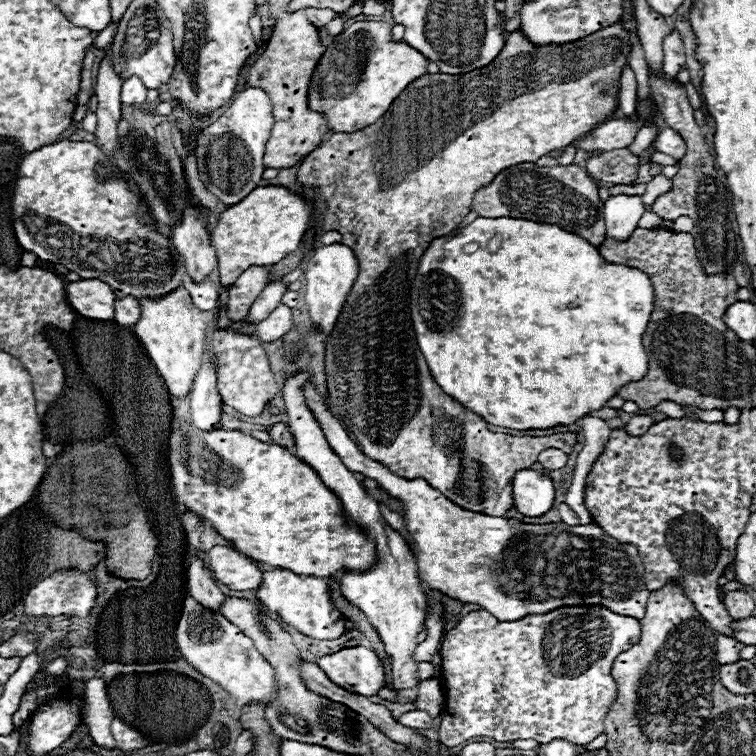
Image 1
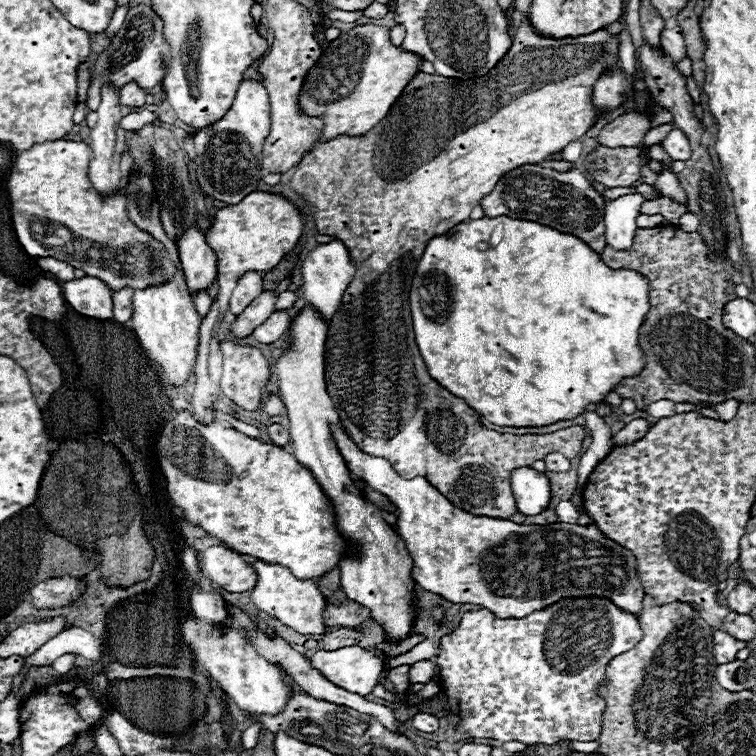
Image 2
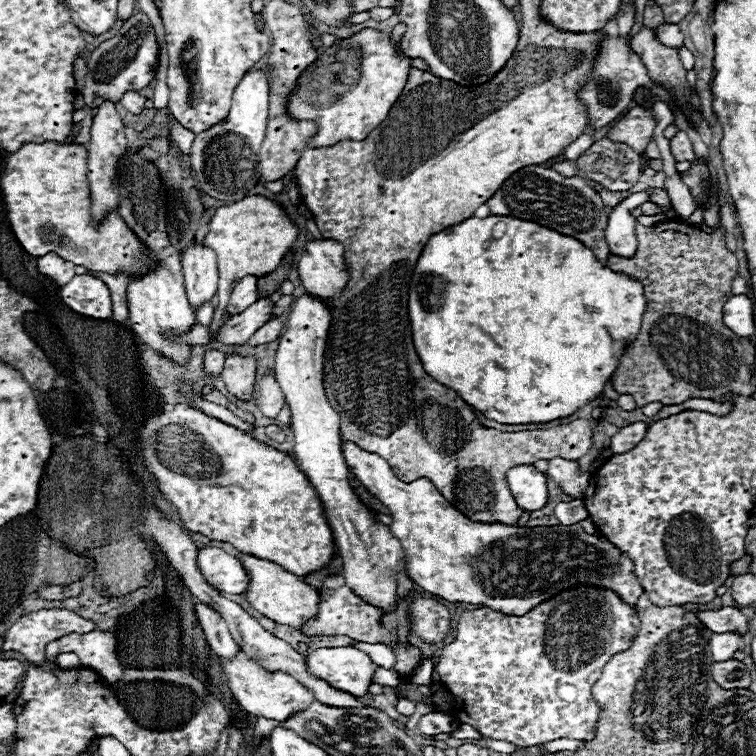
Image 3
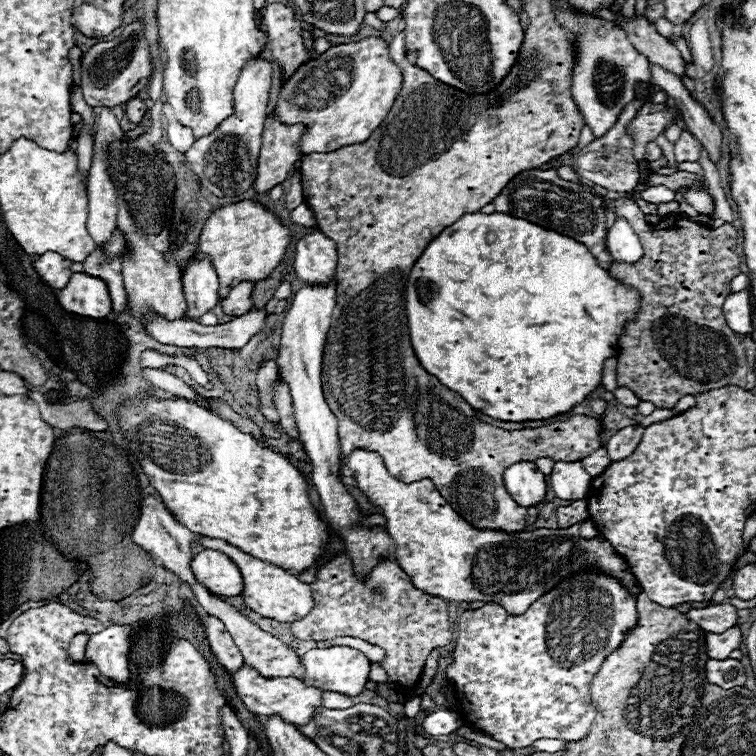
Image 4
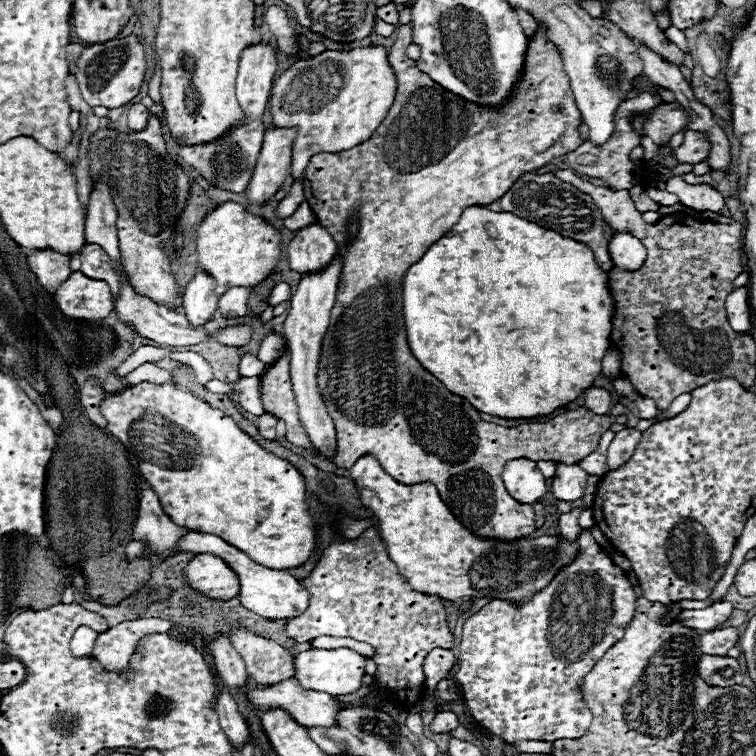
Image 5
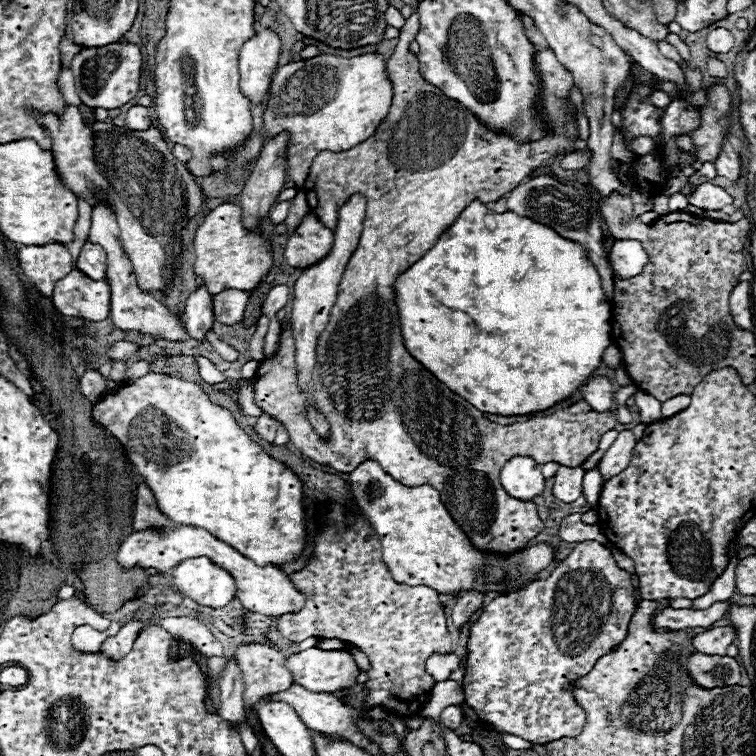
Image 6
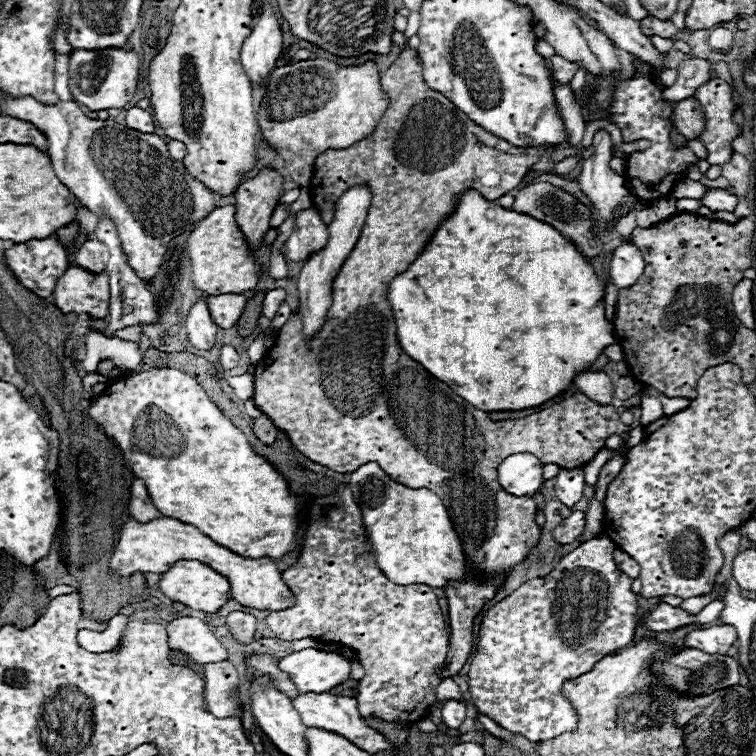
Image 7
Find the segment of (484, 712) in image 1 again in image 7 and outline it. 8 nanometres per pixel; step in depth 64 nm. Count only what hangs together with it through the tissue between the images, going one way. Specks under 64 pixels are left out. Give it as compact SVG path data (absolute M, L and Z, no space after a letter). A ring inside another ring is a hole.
M608 536L592 538L580 544L566 558L562 558L560 564L548 576L524 582L514 594L510 594L484 614L476 636L476 656L472 656L468 666L470 700L476 704L480 714L492 718L496 724L510 732L522 734L530 742L570 732L576 728L578 716L574 714L570 702L560 694L560 688L566 680L586 674L598 660L630 644L636 634L636 628L664 632L692 622L712 624L720 616L724 608L722 600L710 602L696 616L690 616L684 610L668 604L658 604L650 612L638 612L640 604L630 588L632 578L616 568L612 556L614 550L616 544Z

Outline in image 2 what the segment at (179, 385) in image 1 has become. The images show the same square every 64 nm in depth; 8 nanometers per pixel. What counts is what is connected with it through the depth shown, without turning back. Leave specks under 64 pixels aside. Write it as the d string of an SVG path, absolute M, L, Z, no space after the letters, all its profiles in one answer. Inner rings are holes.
M154 234L154 238L164 244L166 252L170 254L170 258L176 266L176 272L174 272L172 280L168 280L168 282L162 282L158 286L148 286L144 290L134 290L134 296L132 296L134 312L132 312L130 326L136 332L140 344L150 352L150 358L162 366L162 372L166 374L166 378L172 384L182 386L196 362L198 328L200 328L202 318L198 316L194 302L190 298L190 292L186 288L175 243L162 234Z

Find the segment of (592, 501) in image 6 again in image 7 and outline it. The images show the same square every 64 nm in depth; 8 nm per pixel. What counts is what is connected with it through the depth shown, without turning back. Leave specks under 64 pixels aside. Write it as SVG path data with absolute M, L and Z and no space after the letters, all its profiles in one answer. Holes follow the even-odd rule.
M602 448L586 466L584 466L584 480L586 484L594 486L598 482L598 474L602 470L602 466L614 456L614 450L612 448Z

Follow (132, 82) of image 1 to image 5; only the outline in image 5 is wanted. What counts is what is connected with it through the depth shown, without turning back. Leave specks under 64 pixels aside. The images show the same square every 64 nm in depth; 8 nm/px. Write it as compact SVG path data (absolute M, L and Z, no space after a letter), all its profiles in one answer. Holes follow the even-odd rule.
M132 104L130 110L128 110L128 126L138 132L138 130L144 130L146 124L148 124L148 118L150 118L150 112L144 104Z

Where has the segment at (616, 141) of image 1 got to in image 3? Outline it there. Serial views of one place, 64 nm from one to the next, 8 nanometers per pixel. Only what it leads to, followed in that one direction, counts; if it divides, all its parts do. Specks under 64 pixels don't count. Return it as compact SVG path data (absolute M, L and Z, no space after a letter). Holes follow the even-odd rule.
M636 106L626 116L618 118L618 122L614 122L614 126L608 130L608 138L626 142L628 146L636 148L636 152L640 152L642 156L648 142L654 136L654 128L656 128L656 120L652 110L644 106Z

